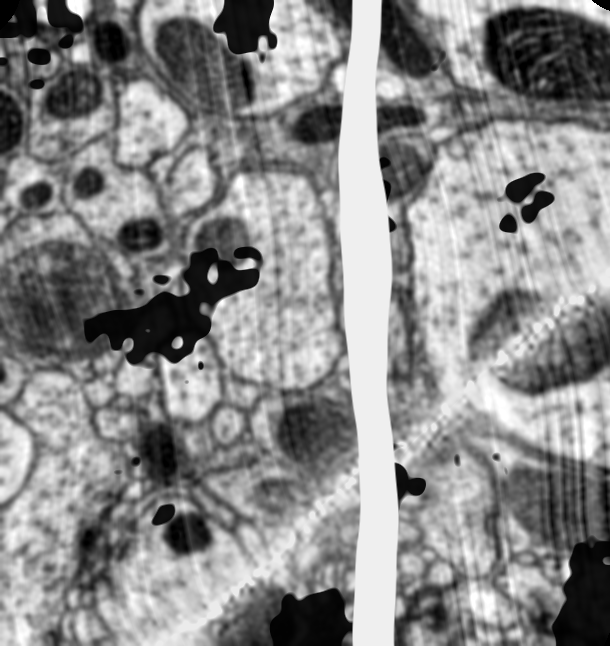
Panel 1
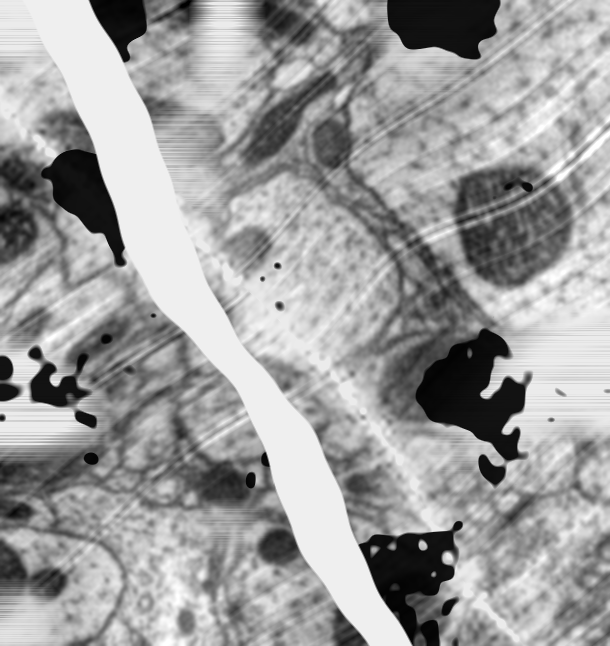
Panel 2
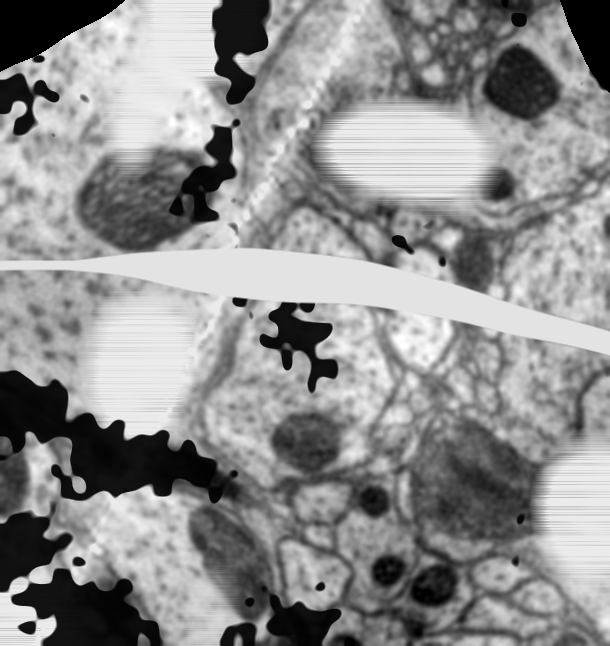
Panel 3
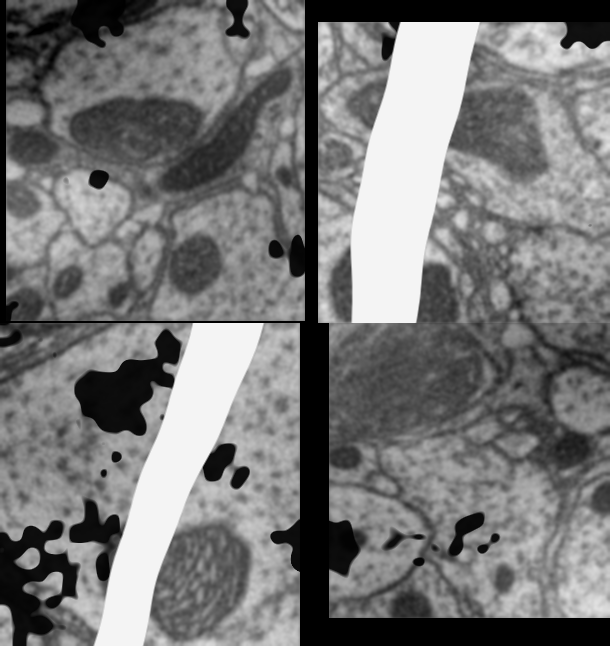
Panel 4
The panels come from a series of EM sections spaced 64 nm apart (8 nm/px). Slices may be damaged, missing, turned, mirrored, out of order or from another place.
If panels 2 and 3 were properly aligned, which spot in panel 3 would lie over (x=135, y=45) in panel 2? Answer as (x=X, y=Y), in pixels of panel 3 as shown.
(x=178, y=614)

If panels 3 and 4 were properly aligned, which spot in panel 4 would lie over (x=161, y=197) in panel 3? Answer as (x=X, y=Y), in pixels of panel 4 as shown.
(x=188, y=590)

